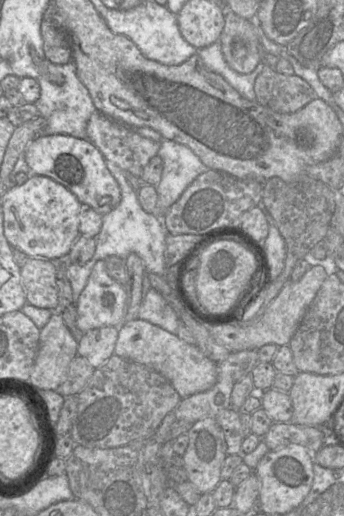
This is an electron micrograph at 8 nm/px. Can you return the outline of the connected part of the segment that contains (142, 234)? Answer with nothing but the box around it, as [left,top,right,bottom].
[66,162,168,305]

